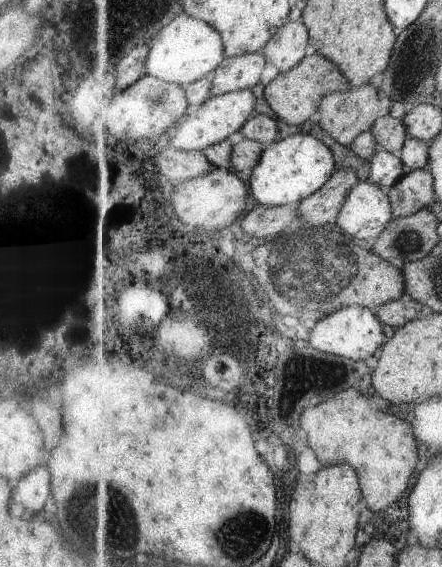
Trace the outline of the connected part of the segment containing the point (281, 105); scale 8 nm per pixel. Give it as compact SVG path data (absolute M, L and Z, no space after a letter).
M313 52L292 70L280 73L264 88L264 96L270 108L281 120L287 124L301 124L310 122L310 118L320 112L322 99L331 92L348 92L352 88L350 79L340 72L340 68L330 62L328 58Z

